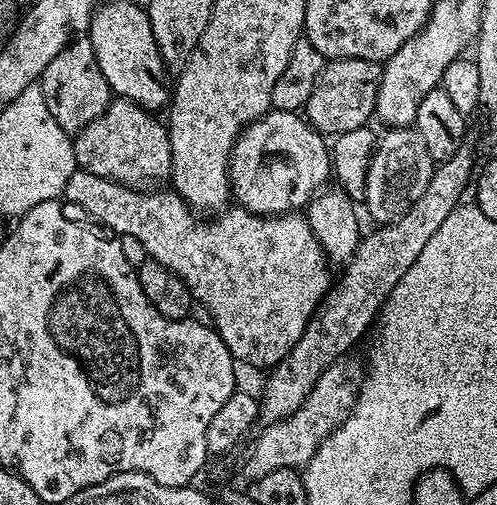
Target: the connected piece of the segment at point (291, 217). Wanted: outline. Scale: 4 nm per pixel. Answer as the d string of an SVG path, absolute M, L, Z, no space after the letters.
M78 169L73 177L69 177L62 198L88 211L97 222L108 227L108 232L137 237L137 241L145 245L150 258L177 273L177 277L185 281L192 300L203 302L204 309L211 314L210 322L215 331L240 364L248 363L251 367L264 369L276 367L289 349L297 345L301 333L307 331L307 323L333 286L332 268L306 218L299 213L252 215L238 205L231 205L218 212L212 223L202 223L199 220L202 218L173 189L155 189L150 193L136 191L133 187Z

